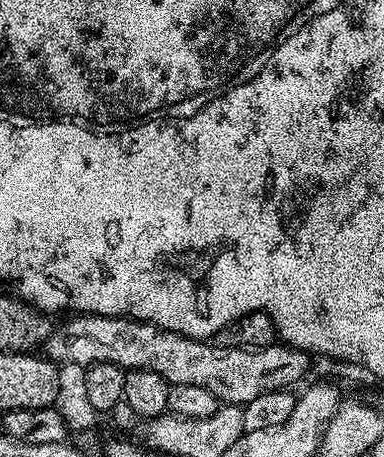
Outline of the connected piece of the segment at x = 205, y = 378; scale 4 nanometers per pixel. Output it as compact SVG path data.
M80 314L78 316L71 316L64 326L56 325L50 336L45 343L46 357L50 358L52 362L56 364L64 364L63 362L72 362L75 366L80 368L86 368L93 364L117 364L122 370L148 370L149 372L157 372L157 376L161 376L171 386L177 384L197 384L197 388L205 388L205 392L213 392L213 396L217 396L217 400L221 404L228 406L238 406L240 408L246 406L249 400L257 400L257 396L265 396L265 392L273 392L274 390L285 390L294 387L294 382L299 382L307 374L307 361L309 361L309 355L305 350L294 350L286 344L276 344L274 346L266 346L260 350L238 350L237 348L229 348L228 346L221 346L218 344L212 344L210 341L202 338L190 338L184 334L178 334L177 332L169 332L165 328L160 326L154 326L148 322L139 322L136 318L110 318L109 316L101 316L100 314Z

